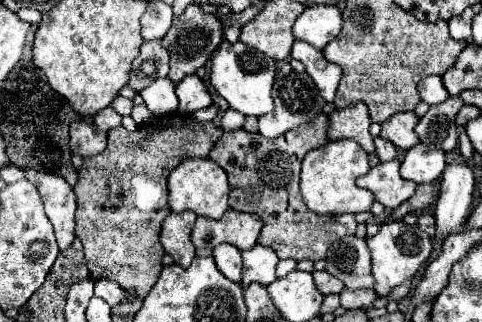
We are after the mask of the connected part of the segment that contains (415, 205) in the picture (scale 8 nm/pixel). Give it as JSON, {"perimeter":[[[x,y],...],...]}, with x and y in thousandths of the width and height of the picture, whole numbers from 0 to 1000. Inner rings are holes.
{"perimeter":[[[909,565],[871,571],[863,584],[859,609],[851,621],[842,621],[842,634],[830,634],[826,652],[813,652],[809,658],[809,683],[830,683],[846,658],[876,658],[876,652],[884,652],[892,634],[900,634],[905,602],[909,602]]]}

